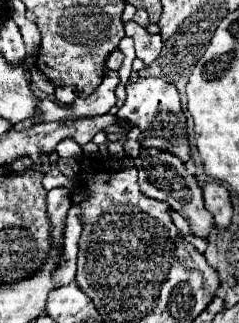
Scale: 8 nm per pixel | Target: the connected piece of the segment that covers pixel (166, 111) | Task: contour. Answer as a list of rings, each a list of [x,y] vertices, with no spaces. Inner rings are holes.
[[[141,77],[137,81],[127,81],[125,85],[127,99],[123,107],[119,109],[119,117],[125,117],[129,121],[135,121],[135,125],[141,129],[139,143],[143,147],[157,147],[175,153],[179,159],[189,159],[189,143],[185,133],[185,115],[181,111],[181,101],[175,85],[163,81],[163,79],[147,79]],[[159,139],[171,139],[171,141],[159,141]]]

